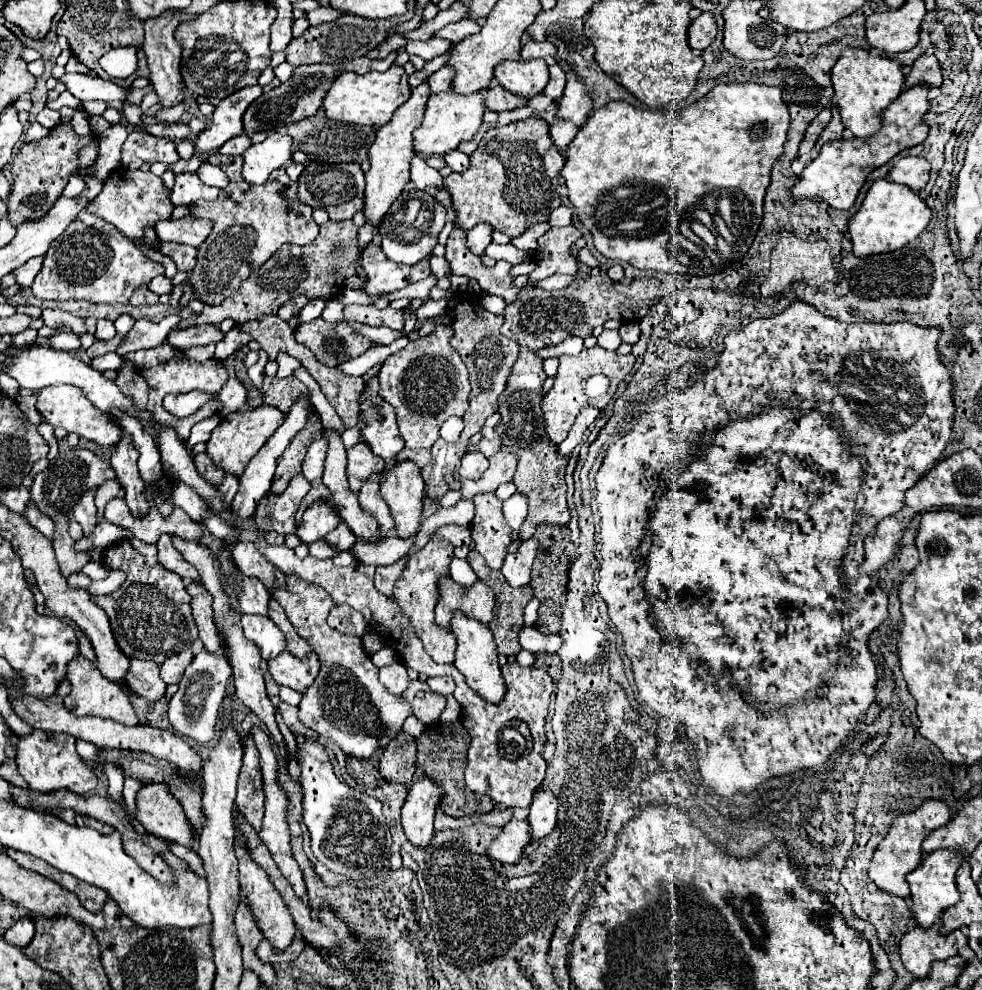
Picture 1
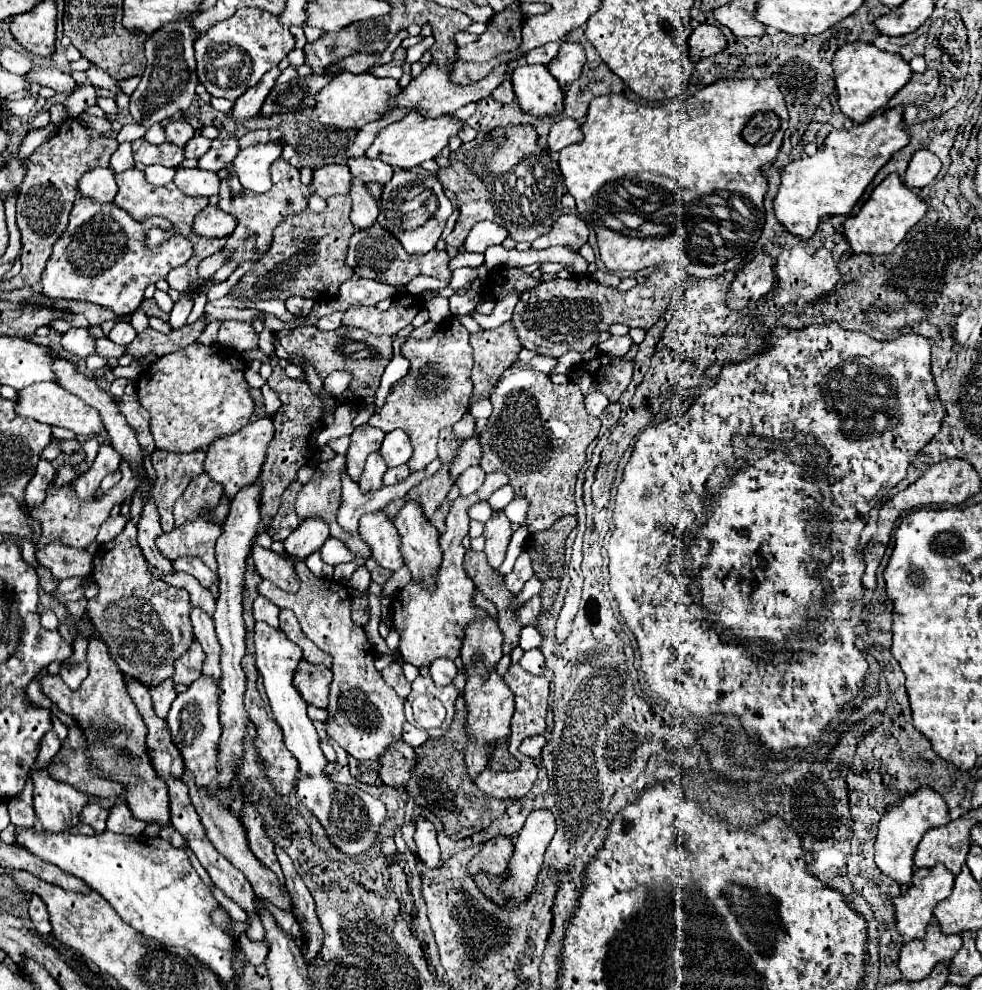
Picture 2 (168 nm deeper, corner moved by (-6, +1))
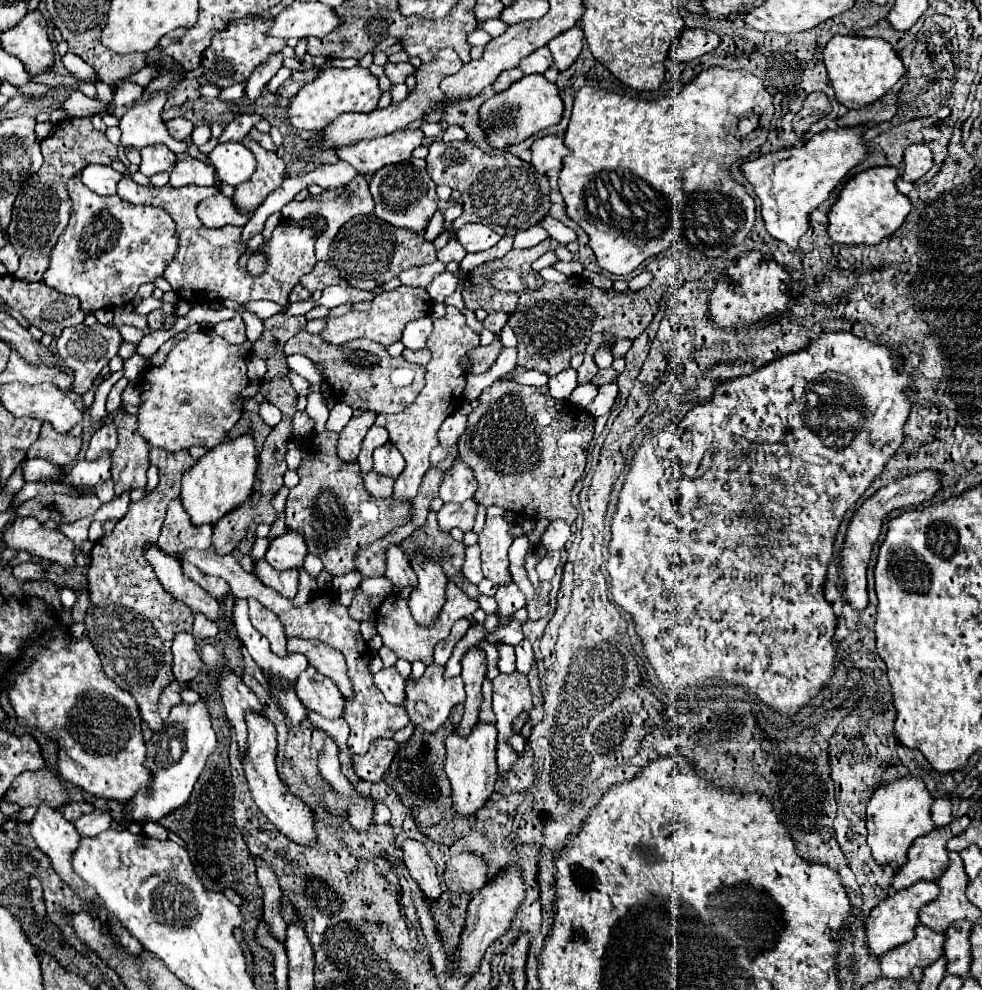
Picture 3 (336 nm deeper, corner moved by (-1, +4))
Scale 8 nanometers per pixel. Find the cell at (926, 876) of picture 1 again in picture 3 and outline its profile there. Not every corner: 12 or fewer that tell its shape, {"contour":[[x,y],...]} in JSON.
{"contour":[[918,882],[882,900],[864,922],[870,956],[914,938],[920,908],[938,896]]}

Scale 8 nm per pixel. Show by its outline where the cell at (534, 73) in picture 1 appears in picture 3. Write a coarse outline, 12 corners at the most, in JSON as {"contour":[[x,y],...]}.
{"contour":[[542,74],[524,76],[478,110],[504,150],[558,124],[564,104]]}

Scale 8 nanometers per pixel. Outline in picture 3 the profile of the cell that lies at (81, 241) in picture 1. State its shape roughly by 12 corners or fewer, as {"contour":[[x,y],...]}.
{"contour":[[68,182],[44,282],[118,308],[178,248],[158,206]]}

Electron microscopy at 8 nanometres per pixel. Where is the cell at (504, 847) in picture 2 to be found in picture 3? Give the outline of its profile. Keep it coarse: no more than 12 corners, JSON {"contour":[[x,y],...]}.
{"contour":[[474,854],[446,862],[448,890],[474,894],[486,882],[486,864]]}

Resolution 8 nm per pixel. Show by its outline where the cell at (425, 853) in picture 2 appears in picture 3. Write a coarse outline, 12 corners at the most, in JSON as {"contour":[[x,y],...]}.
{"contour":[[402,842],[402,860],[426,900],[442,894],[426,846]]}

